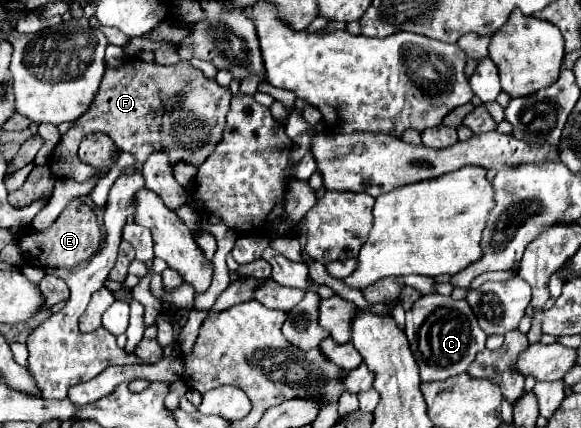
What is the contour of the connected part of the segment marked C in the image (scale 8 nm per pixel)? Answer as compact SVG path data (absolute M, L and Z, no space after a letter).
M425 295L413 303L407 311L405 335L409 339L413 357L421 369L423 381L449 379L459 373L465 373L473 363L475 355L485 349L485 331L479 327L477 317L473 315L469 303L465 299L455 301L443 295Z

